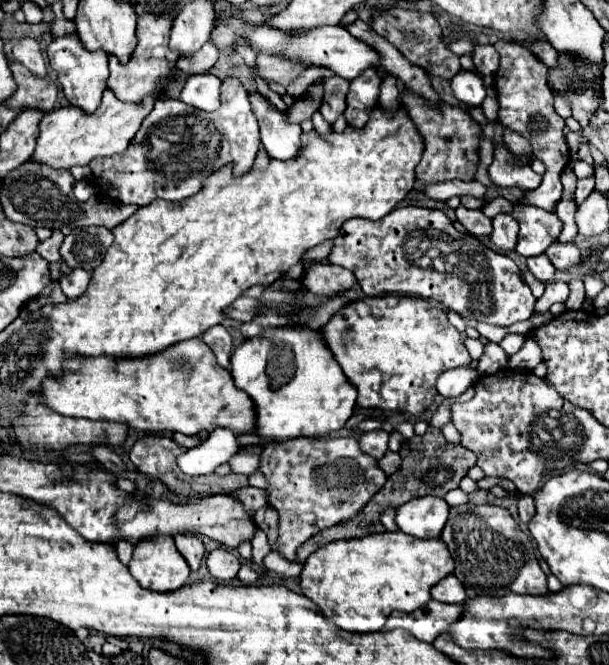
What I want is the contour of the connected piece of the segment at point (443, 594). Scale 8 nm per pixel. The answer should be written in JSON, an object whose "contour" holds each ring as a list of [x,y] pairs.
{"contour":[[[448,575],[438,583],[438,587],[432,587],[432,597],[442,603],[464,603],[466,591],[454,575]]]}

